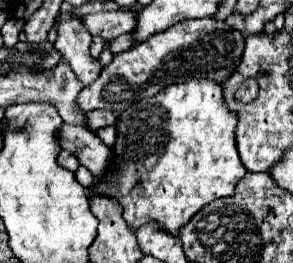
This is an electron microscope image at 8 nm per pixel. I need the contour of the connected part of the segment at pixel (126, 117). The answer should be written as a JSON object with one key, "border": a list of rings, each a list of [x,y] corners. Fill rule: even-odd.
{"border":[[[208,79],[174,83],[154,97],[136,101],[122,113],[116,131],[114,171],[96,181],[94,187],[98,193],[118,199],[130,229],[138,229],[154,219],[164,231],[178,235],[178,229],[186,225],[194,213],[218,197],[232,195],[236,183],[246,175],[236,149],[236,115],[224,107],[224,91],[220,91],[220,85]]]}

